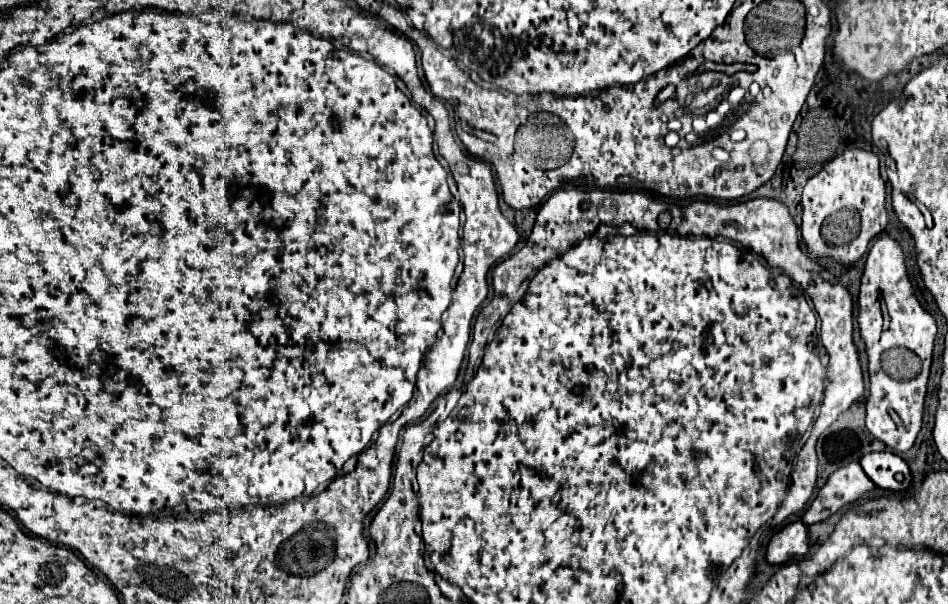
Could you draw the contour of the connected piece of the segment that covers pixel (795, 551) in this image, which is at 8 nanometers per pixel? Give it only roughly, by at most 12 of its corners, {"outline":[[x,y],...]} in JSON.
{"outline":[[788,523],[770,539],[766,559],[782,565],[810,549],[808,527]]}

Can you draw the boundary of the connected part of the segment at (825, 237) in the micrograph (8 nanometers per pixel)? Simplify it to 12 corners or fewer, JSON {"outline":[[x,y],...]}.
{"outline":[[848,149],[808,179],[810,253],[856,263],[888,223],[878,155]]}

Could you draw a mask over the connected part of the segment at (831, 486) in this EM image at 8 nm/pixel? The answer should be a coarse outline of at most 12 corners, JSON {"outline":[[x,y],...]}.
{"outline":[[860,463],[834,471],[806,509],[820,523],[876,485]]}

